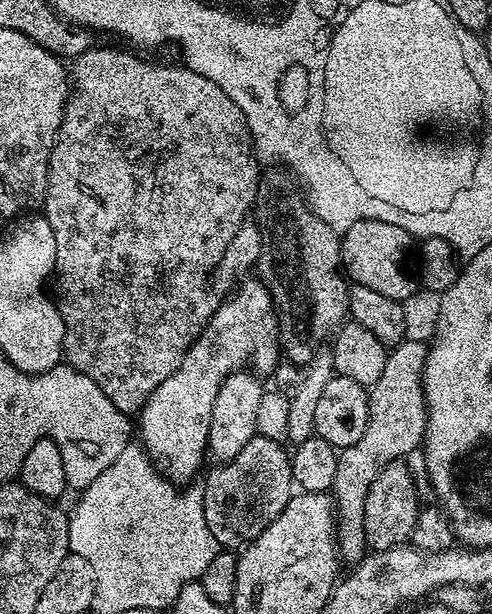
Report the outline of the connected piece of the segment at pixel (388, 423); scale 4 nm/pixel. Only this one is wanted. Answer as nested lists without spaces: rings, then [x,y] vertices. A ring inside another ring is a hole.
[[[411,340],[402,341],[389,349],[382,376],[378,376],[376,383],[368,390],[370,420],[366,420],[366,428],[358,444],[350,444],[350,448],[339,451],[338,472],[334,476],[330,493],[336,511],[336,548],[345,563],[355,564],[365,556],[366,496],[378,472],[382,472],[386,464],[407,459],[407,454],[415,450],[417,453],[421,449],[428,423],[428,409],[424,399],[424,361],[428,351],[429,347],[425,343],[423,346]]]

